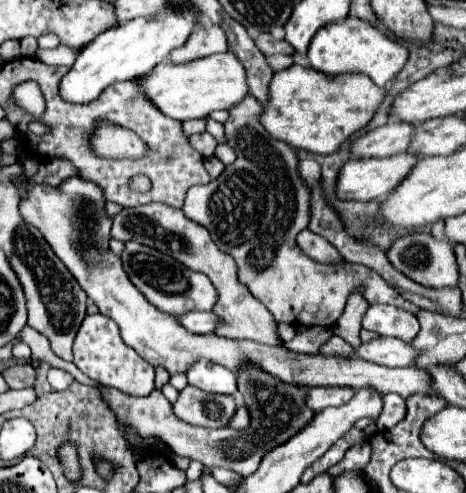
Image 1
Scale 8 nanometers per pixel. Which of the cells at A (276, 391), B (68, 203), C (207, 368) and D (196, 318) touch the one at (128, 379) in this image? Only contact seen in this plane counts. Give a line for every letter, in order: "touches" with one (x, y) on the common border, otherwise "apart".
A: touches (127, 393)
B: touches (124, 341)
C: apart
D: apart

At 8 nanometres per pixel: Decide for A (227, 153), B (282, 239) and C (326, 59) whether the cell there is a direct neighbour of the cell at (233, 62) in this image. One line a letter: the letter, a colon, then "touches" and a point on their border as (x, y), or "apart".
A: apart
B: touches (239, 103)
C: apart

